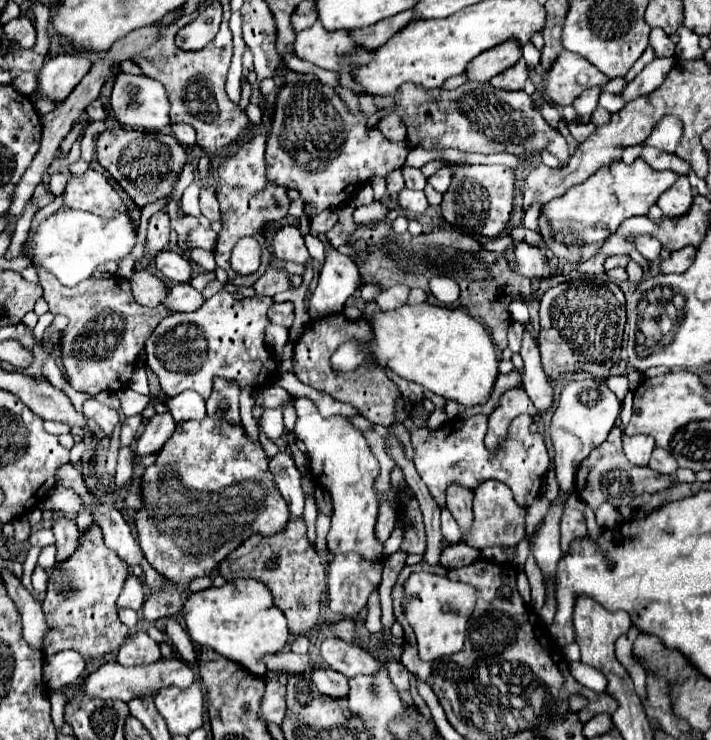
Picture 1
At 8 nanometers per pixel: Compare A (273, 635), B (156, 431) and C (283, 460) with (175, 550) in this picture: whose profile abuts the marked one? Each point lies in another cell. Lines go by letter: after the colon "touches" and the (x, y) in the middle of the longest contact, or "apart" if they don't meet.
A: touches (183, 603)
B: touches (168, 438)
C: touches (278, 489)

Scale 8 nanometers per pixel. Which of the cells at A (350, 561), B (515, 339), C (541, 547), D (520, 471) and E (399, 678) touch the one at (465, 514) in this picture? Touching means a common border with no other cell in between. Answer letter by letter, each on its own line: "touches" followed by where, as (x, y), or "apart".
A: apart
B: apart
C: apart
D: touches (458, 483)
E: apart

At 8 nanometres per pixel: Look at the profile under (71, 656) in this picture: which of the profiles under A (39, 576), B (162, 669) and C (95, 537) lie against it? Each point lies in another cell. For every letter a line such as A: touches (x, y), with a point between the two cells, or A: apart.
A: apart
B: touches (69, 683)
C: touches (67, 649)

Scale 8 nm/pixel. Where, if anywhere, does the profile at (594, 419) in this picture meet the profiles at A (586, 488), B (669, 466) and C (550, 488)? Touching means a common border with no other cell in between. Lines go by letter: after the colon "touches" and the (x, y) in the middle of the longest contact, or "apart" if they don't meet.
A: touches (590, 452)
B: apart
C: touches (557, 481)

